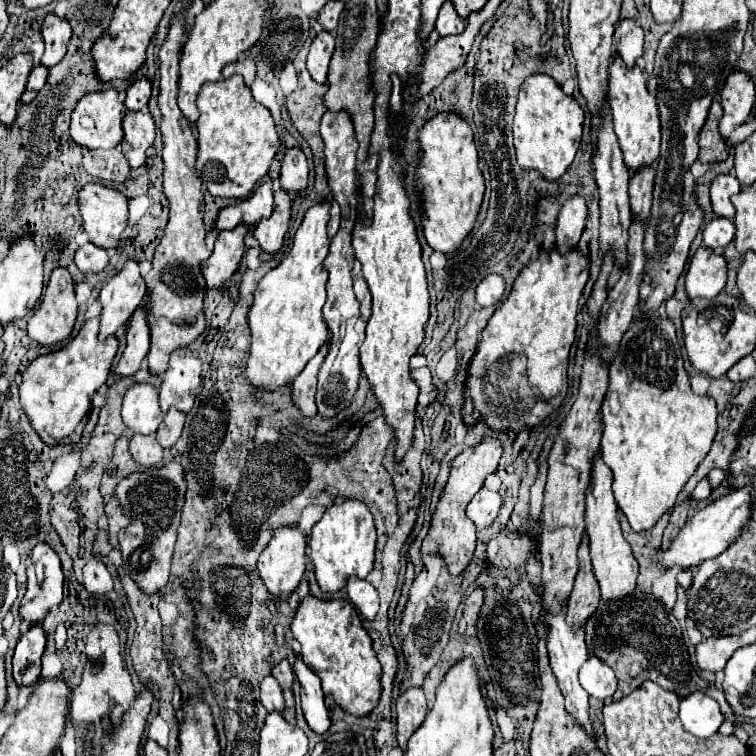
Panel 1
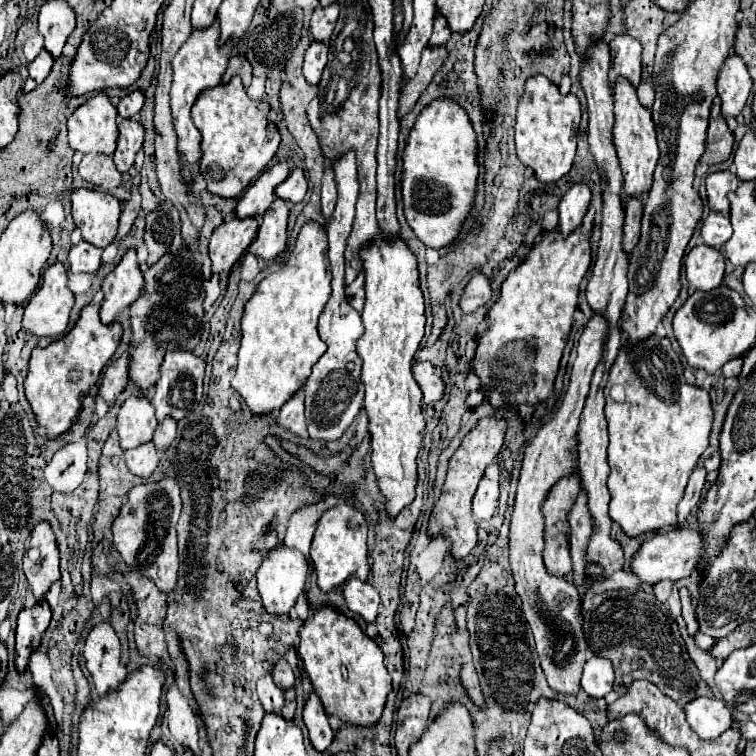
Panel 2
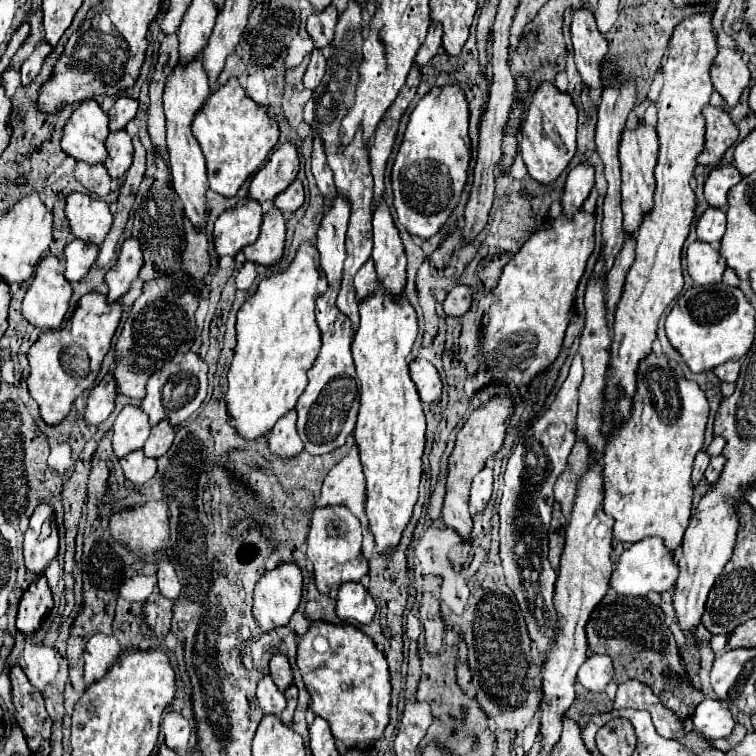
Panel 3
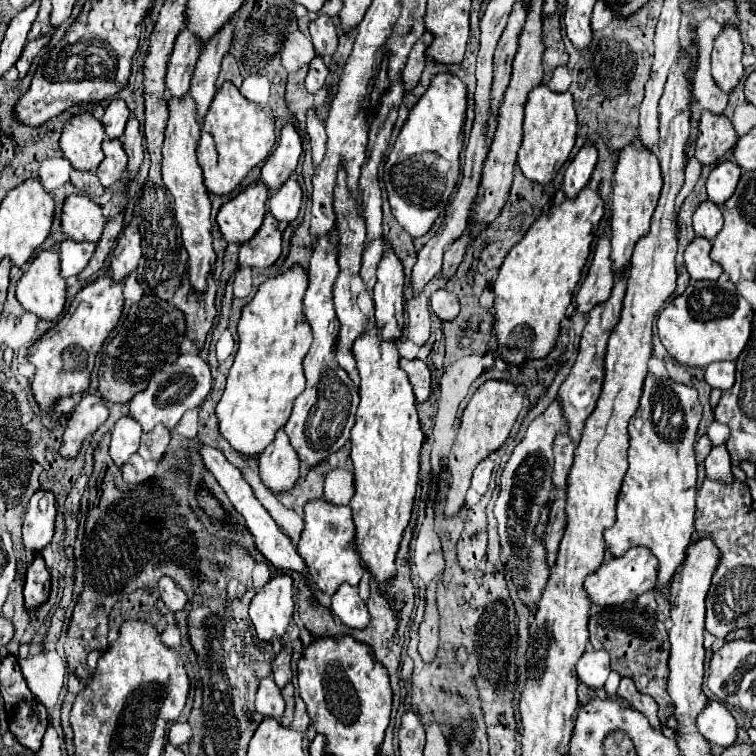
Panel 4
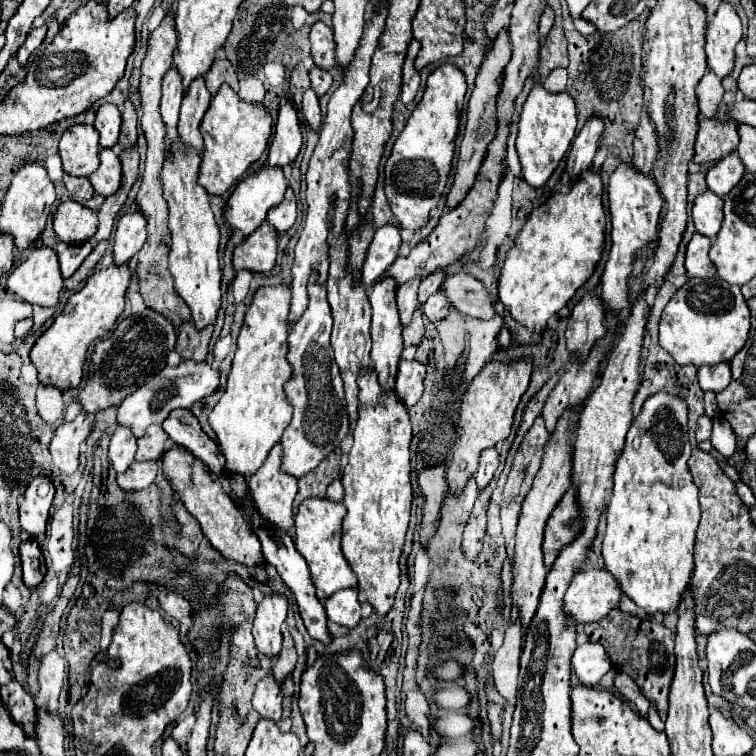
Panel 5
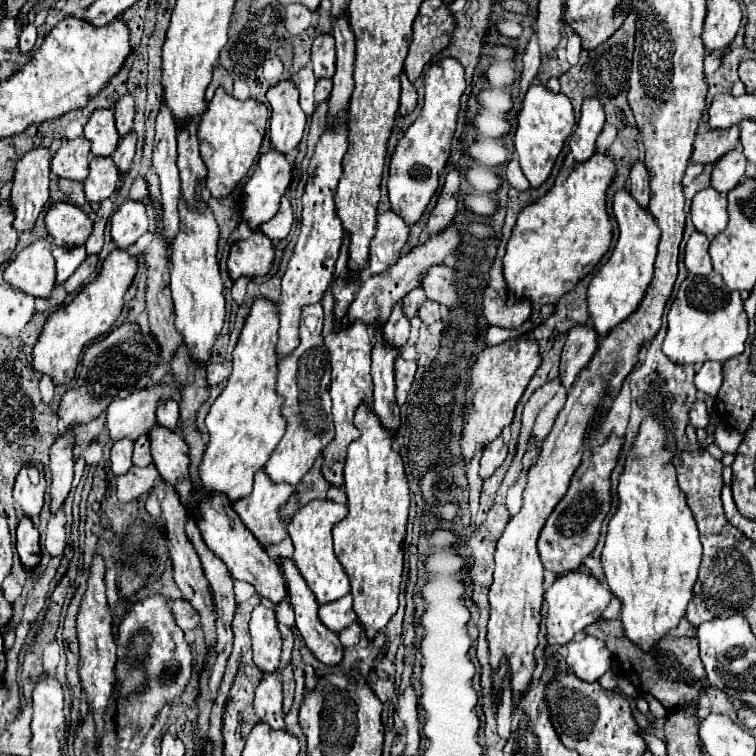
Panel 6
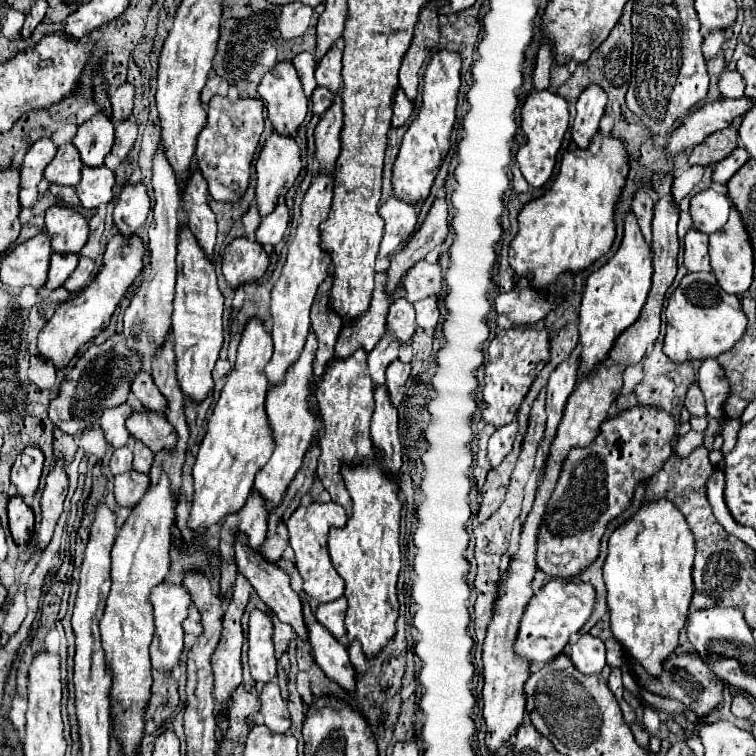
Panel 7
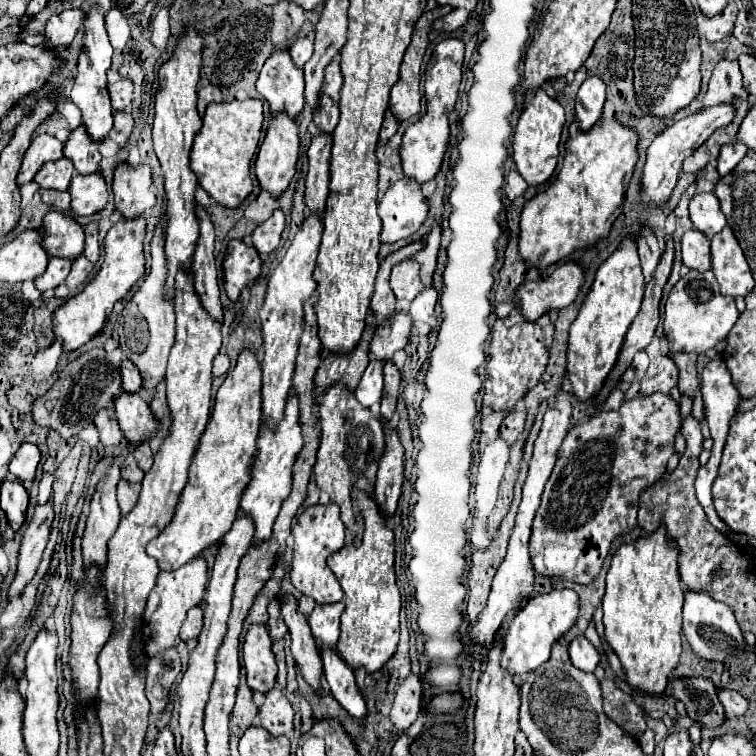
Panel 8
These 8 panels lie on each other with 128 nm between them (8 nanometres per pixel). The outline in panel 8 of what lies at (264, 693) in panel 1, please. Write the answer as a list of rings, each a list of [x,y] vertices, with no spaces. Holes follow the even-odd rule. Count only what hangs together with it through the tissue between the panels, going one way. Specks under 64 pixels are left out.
[[[272,688],[266,694],[266,702],[260,706],[260,722],[272,736],[290,736],[294,730],[292,706],[282,690]]]

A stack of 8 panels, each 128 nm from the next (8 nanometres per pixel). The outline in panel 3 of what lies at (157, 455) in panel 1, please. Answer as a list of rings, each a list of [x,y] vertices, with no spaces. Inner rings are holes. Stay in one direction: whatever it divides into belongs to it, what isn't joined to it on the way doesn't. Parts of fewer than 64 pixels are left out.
[[[144,450],[130,452],[128,456],[120,458],[124,476],[134,484],[146,484],[156,474],[156,460],[144,456]]]

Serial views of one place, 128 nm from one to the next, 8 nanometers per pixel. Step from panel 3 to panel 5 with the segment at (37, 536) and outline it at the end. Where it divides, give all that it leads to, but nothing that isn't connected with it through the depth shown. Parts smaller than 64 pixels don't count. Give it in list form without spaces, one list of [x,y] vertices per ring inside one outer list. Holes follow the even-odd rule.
[[[48,478],[32,480],[26,490],[26,500],[20,506],[20,526],[30,538],[38,538],[46,532],[50,506],[54,498],[54,486],[40,484],[48,482]]]

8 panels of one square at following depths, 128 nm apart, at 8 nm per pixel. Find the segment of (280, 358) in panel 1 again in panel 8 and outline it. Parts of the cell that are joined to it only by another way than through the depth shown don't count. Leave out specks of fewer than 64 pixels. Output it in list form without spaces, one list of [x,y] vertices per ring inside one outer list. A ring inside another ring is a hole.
[[[242,350],[236,366],[216,392],[210,422],[200,436],[188,484],[182,490],[170,526],[148,544],[148,554],[160,562],[162,570],[174,570],[196,558],[204,548],[222,540],[240,510],[240,496],[250,480],[252,464],[258,454],[258,430],[262,420],[262,368],[254,350]]]

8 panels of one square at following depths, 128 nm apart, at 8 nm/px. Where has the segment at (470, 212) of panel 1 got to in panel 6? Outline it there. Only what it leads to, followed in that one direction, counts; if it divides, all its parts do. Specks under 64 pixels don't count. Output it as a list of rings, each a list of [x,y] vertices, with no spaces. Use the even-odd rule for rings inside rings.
[[[442,58],[426,70],[424,84],[426,96],[422,112],[398,140],[390,160],[390,176],[388,176],[388,196],[392,210],[400,212],[400,216],[408,220],[408,226],[416,224],[424,214],[424,210],[428,208],[438,188],[440,172],[444,170],[446,160],[450,156],[450,146],[456,132],[456,118],[460,110],[460,96],[466,90],[464,68],[456,58]],[[392,210],[378,216],[376,234],[370,242],[370,258],[368,258],[370,274],[380,274],[384,272],[384,268],[396,264],[396,260],[400,258],[400,250],[408,240],[408,232],[410,228]]]

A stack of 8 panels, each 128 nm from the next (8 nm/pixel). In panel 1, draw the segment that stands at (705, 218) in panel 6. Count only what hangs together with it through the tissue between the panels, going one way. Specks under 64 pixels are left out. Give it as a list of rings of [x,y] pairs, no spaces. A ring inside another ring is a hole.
[[[714,218],[704,228],[704,244],[714,250],[722,250],[734,240],[734,222],[728,218]]]

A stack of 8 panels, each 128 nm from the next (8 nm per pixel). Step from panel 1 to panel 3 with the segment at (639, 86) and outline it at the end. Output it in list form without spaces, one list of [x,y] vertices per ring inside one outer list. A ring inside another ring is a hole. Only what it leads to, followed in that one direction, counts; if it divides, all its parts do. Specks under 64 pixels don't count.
[[[638,122],[636,128],[624,128],[620,138],[620,168],[622,168],[622,212],[624,212],[624,230],[634,234],[640,226],[644,214],[652,208],[654,196],[654,166],[658,158],[658,136],[654,126]]]

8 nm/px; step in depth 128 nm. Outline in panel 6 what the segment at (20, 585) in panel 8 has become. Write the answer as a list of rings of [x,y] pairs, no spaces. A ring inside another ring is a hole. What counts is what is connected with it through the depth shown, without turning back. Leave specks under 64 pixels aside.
[[[66,430],[64,434],[60,434],[52,448],[50,448],[50,472],[52,472],[52,512],[56,512],[72,486],[72,476],[74,476],[74,450],[76,438],[70,430]]]

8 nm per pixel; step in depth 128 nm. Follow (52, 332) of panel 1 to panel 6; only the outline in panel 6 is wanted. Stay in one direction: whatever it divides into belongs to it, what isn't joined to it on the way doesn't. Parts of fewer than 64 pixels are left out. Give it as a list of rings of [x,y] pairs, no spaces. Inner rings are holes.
[[[46,240],[26,246],[4,270],[4,280],[34,298],[50,298],[56,288],[56,264]]]

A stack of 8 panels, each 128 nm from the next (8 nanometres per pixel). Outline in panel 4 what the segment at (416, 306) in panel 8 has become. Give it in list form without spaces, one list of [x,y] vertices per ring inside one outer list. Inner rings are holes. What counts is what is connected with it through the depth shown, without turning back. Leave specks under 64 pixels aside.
[[[436,290],[430,296],[430,306],[440,320],[454,320],[460,314],[460,300],[448,290]]]

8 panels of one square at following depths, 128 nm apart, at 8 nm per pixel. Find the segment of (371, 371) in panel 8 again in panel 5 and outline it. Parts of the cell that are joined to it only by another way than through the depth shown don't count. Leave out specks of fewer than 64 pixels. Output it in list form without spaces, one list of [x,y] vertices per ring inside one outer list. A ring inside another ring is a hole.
[[[408,280],[408,284],[402,284],[396,294],[398,310],[400,310],[400,322],[408,324],[412,318],[412,312],[418,308],[418,286],[422,280]]]

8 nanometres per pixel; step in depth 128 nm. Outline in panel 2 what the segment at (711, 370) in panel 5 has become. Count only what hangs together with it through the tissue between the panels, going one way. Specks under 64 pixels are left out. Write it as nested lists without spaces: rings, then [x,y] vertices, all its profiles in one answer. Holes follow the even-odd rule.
[[[742,358],[730,360],[728,364],[724,364],[722,374],[724,374],[726,378],[736,378],[736,376],[740,376],[740,372],[742,372],[742,364],[744,364],[744,360],[742,360]]]

